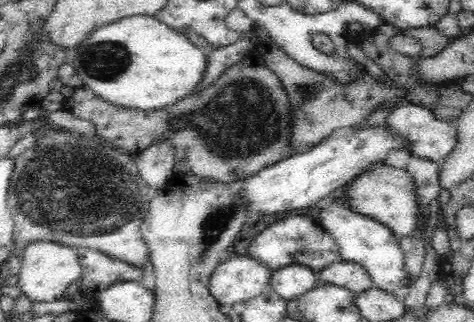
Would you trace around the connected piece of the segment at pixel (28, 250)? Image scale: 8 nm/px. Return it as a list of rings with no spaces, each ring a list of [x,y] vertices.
[[[34,241],[18,251],[22,264],[17,286],[20,288],[20,294],[23,294],[25,299],[30,302],[62,300],[66,288],[74,280],[81,278],[80,262],[76,256],[76,249],[50,241]]]

